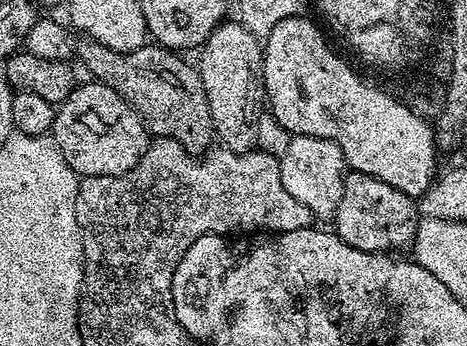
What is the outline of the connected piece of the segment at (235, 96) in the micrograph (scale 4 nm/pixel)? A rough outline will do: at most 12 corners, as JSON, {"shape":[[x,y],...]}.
{"shape":[[226,20],[200,47],[217,141],[258,144],[250,97],[263,47]]}

